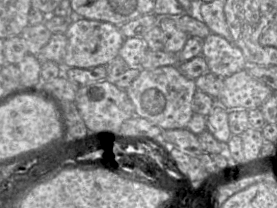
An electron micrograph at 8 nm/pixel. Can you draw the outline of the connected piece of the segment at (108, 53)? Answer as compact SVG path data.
M75 18L64 33L67 46L62 65L72 68L106 66L118 56L125 40L120 26Z

